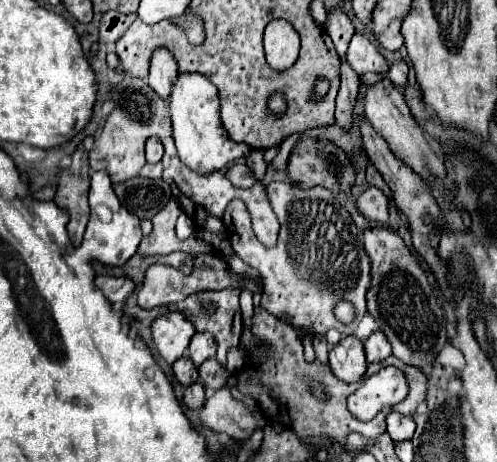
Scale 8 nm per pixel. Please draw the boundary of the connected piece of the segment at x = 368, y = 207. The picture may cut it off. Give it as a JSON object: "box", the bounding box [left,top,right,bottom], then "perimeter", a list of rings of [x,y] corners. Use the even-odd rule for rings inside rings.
{"box":[357,187,389,225],"perimeter":[[[369,187],[359,199],[357,199],[357,211],[371,223],[383,225],[389,219],[389,207],[387,197],[377,187]]]}

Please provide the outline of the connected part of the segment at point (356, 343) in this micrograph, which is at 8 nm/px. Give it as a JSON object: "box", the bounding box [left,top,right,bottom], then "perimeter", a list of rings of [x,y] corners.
{"box":[329,335,365,383],"perimeter":[[[355,335],[343,337],[329,351],[329,365],[337,379],[345,383],[355,383],[365,375],[365,349]]]}

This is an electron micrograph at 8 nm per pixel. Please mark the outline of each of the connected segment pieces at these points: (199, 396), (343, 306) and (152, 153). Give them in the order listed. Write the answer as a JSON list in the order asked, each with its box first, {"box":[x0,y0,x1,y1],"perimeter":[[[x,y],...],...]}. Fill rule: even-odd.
[{"box":[183,381,205,409],"perimeter":[[[197,381],[197,383],[189,385],[189,387],[185,387],[183,399],[185,399],[185,405],[187,405],[187,407],[191,407],[191,409],[201,409],[203,403],[205,403],[205,387],[203,387],[203,383]]]},{"box":[335,301,355,323],"perimeter":[[[343,301],[343,303],[337,303],[335,315],[337,315],[337,319],[339,319],[341,323],[351,323],[351,321],[353,321],[353,315],[355,315],[355,309],[353,309],[351,303]]]},{"box":[147,137,163,163],"perimeter":[[[151,137],[147,141],[147,163],[159,163],[161,157],[163,157],[163,143],[159,141],[159,137]]]}]

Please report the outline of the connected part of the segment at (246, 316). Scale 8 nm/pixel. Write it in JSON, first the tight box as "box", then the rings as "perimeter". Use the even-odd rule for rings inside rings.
{"box":[240,289,253,327],"perimeter":[[[244,289],[240,294],[240,307],[243,311],[243,321],[247,323],[247,327],[251,325],[251,317],[253,317],[253,296],[248,289]]]}

